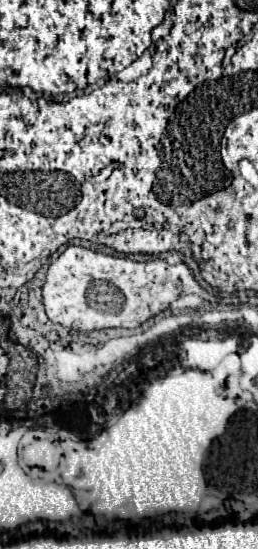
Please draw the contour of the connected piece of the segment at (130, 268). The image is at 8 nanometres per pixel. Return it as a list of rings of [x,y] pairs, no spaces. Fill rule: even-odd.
[[[69,245],[57,261],[51,263],[47,281],[43,285],[43,305],[47,317],[53,323],[59,323],[77,331],[99,331],[109,327],[135,329],[147,319],[165,311],[179,295],[199,295],[207,293],[193,279],[185,263],[169,265],[163,259],[153,261],[131,261],[127,257],[95,253],[85,247]],[[119,291],[123,303],[119,305]]]

